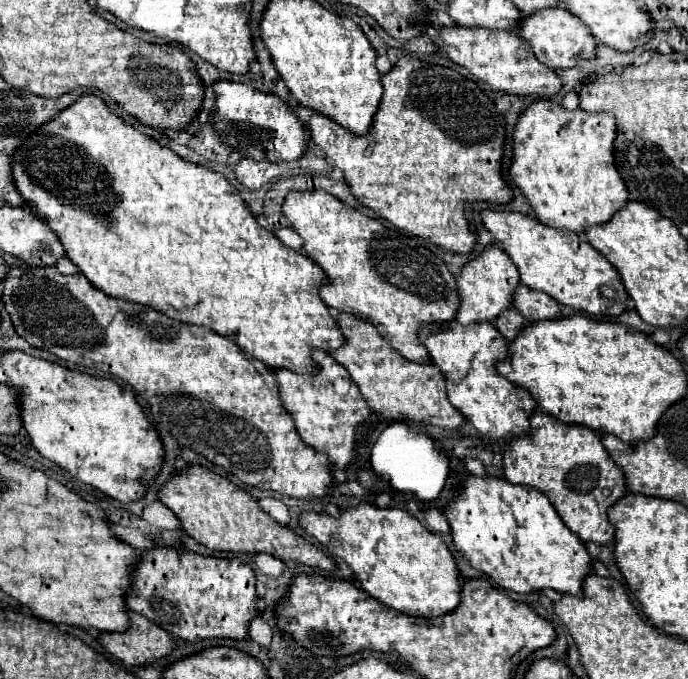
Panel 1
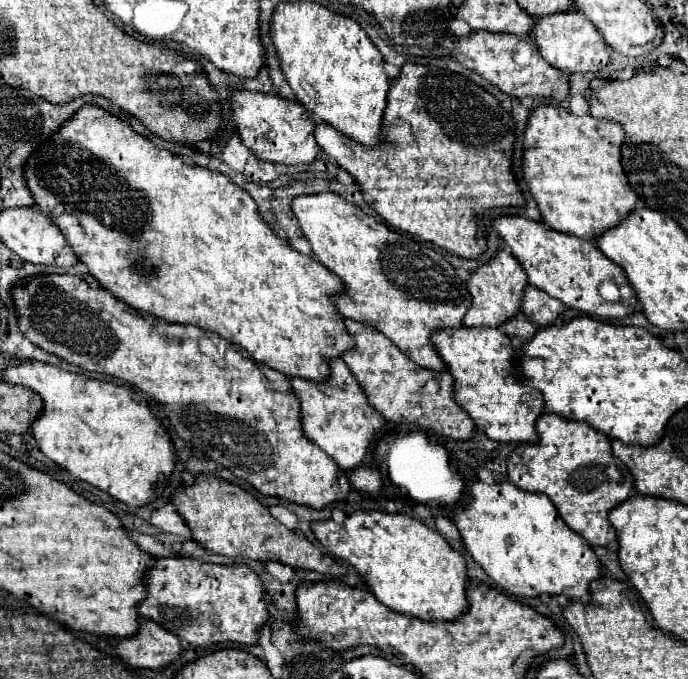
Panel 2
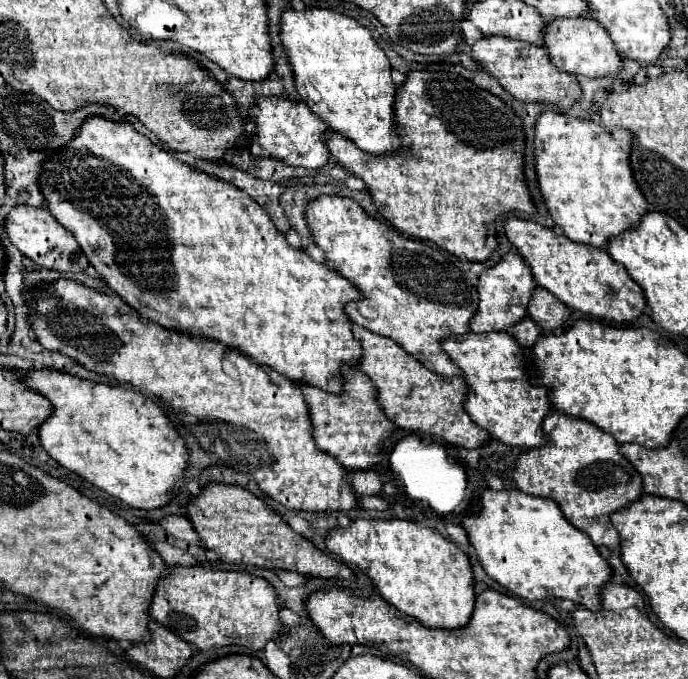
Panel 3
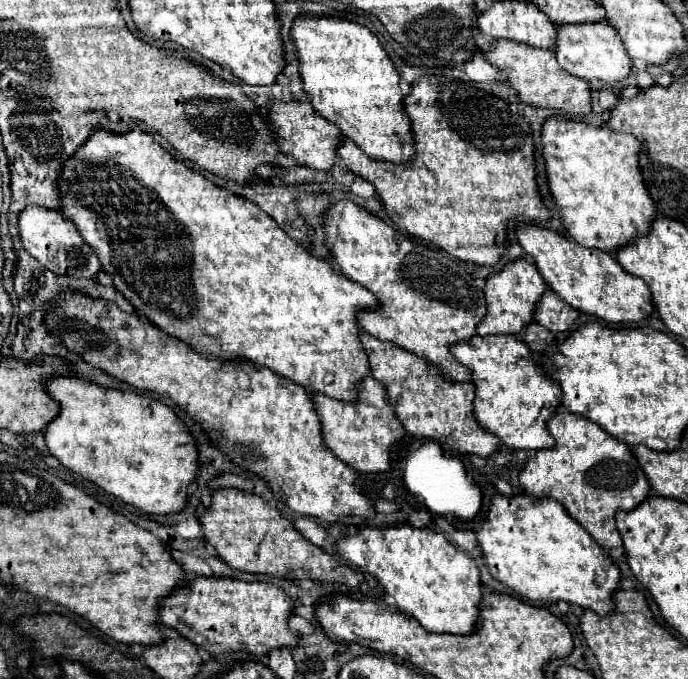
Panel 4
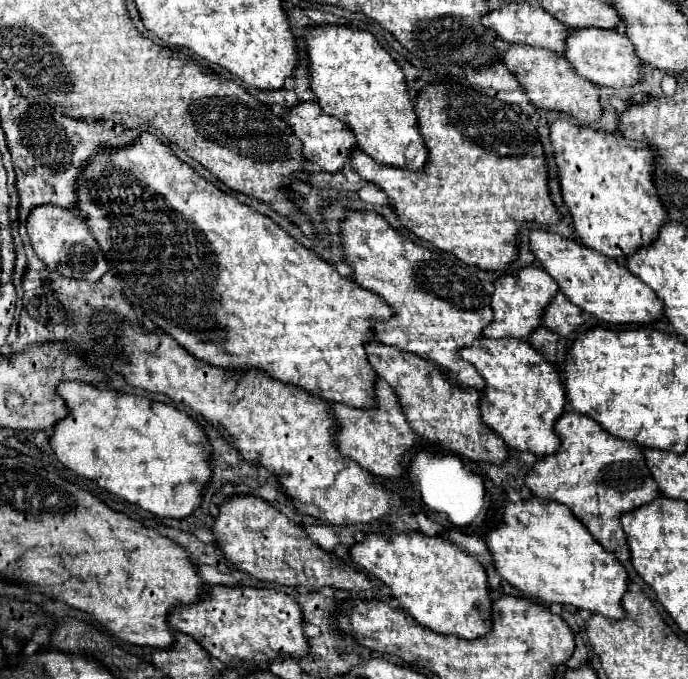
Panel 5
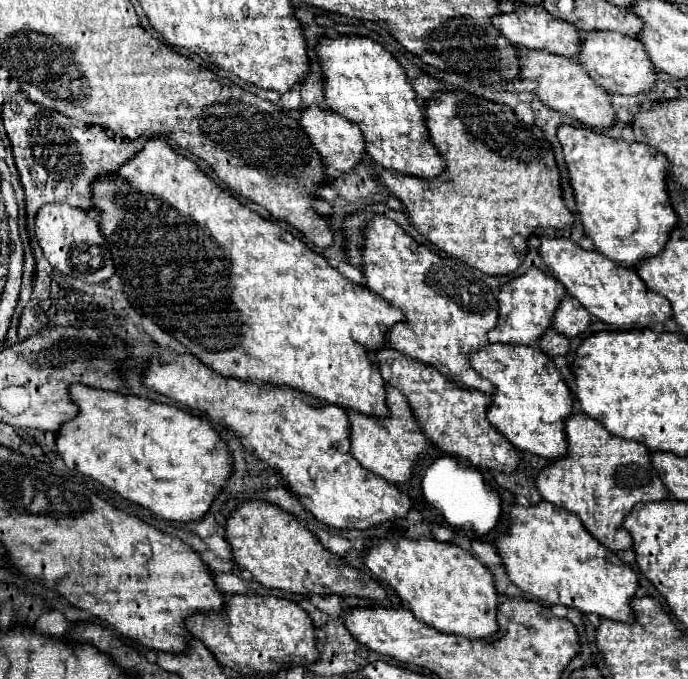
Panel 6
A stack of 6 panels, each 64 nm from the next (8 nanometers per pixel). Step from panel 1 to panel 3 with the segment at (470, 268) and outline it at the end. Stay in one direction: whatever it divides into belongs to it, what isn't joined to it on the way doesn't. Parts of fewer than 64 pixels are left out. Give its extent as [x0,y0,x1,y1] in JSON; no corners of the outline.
[470,252,536,332]

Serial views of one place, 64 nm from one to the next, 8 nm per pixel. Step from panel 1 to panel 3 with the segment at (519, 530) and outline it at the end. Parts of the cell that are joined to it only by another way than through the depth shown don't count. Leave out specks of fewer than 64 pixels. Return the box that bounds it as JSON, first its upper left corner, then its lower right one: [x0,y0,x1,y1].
[462,488,610,610]

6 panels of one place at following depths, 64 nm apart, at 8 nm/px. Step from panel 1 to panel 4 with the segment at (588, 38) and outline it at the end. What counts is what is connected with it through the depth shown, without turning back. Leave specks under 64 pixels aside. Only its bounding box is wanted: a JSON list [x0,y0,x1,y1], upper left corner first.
[554,22,632,86]

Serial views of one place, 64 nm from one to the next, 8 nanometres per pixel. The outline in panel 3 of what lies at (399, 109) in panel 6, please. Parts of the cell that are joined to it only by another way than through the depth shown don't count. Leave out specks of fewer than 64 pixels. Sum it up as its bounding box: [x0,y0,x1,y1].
[280,8,398,154]

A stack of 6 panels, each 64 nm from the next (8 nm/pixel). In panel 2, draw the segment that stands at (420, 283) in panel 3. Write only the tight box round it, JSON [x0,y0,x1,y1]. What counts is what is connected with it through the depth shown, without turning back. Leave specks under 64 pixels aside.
[290,192,484,370]

